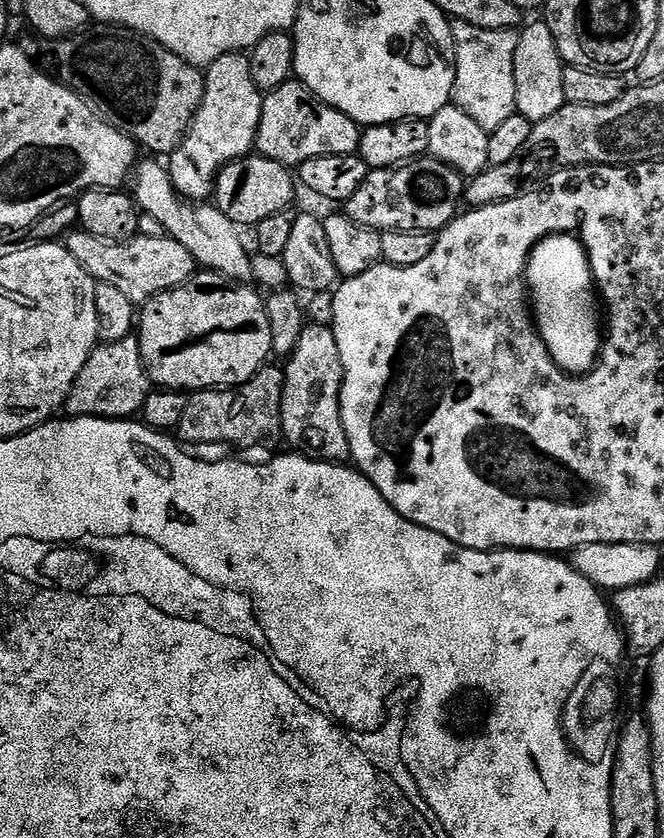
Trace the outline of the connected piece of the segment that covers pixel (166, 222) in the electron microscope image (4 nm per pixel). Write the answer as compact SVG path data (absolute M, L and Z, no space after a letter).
M141 159L134 169L134 183L130 192L136 207L143 214L154 218L161 224L163 231L173 240L182 242L186 250L201 269L213 272L236 272L236 268L244 268L244 259L250 256L249 249L240 241L241 229L216 206L208 202L186 202L184 197L176 193L172 179L168 177L168 169L159 159Z

